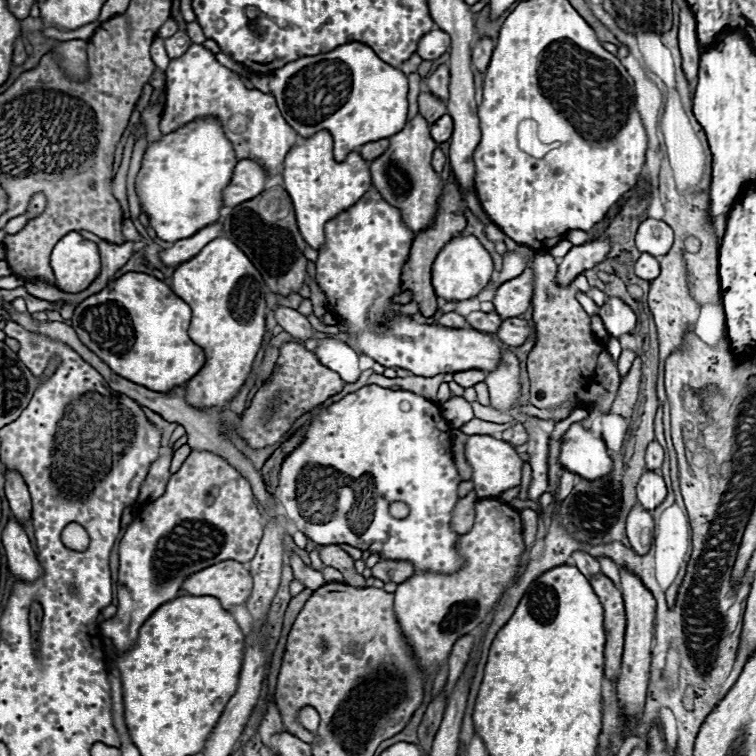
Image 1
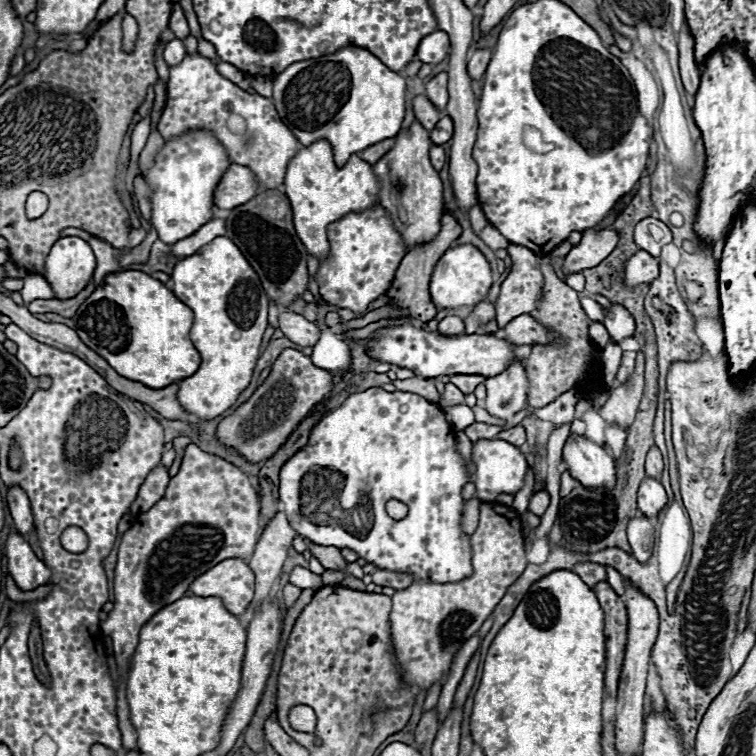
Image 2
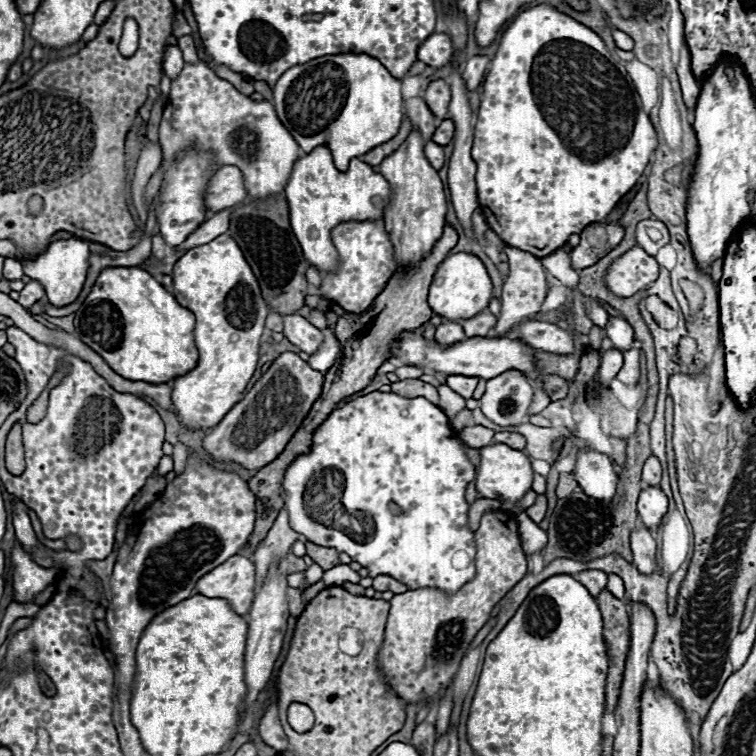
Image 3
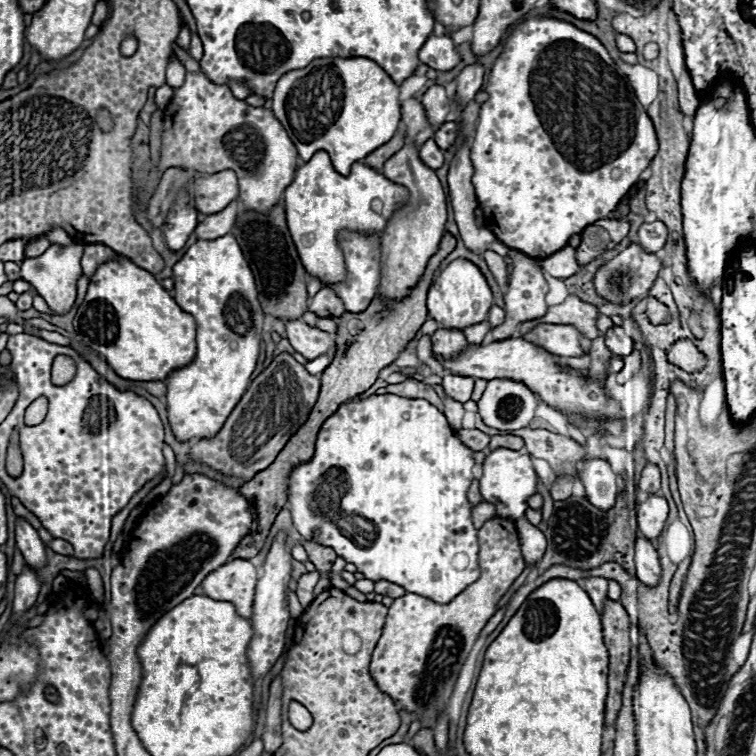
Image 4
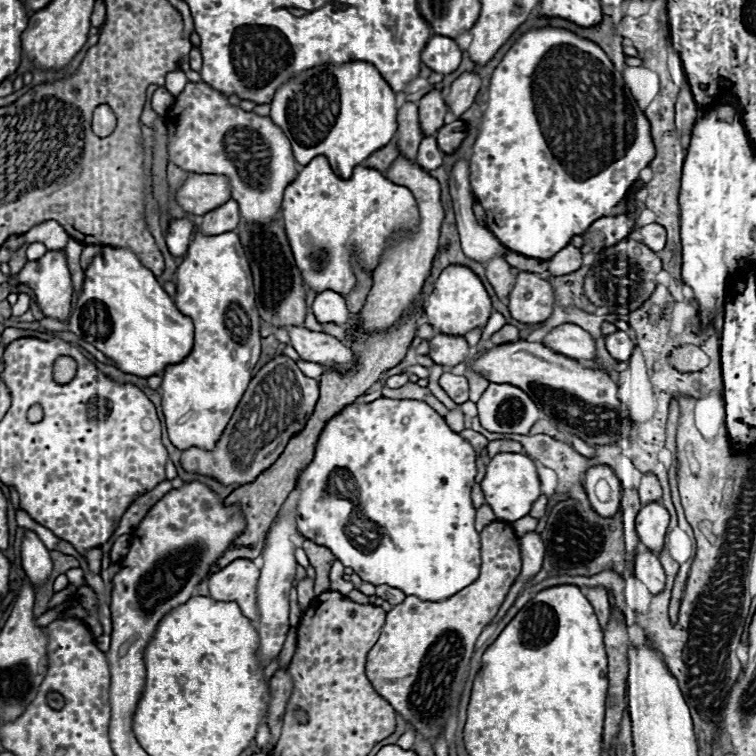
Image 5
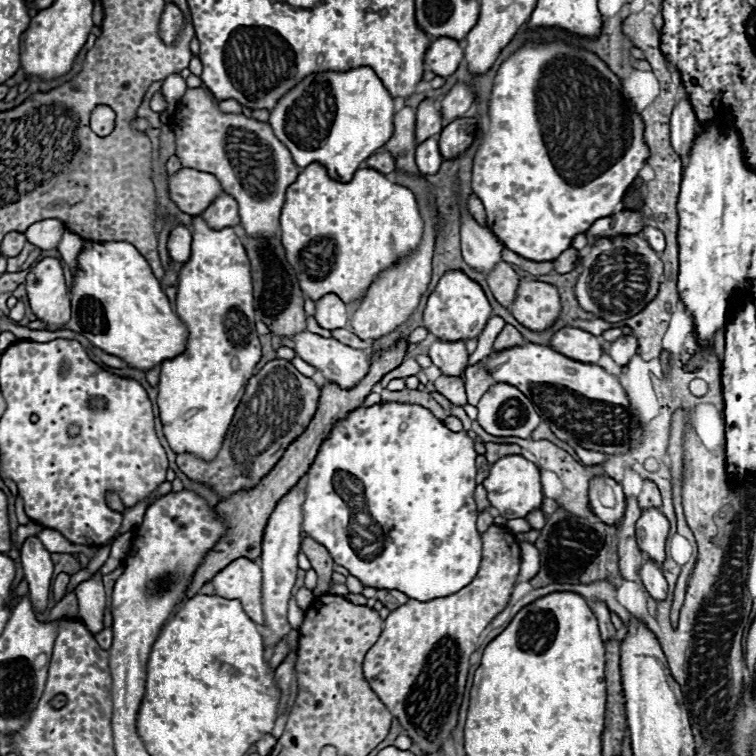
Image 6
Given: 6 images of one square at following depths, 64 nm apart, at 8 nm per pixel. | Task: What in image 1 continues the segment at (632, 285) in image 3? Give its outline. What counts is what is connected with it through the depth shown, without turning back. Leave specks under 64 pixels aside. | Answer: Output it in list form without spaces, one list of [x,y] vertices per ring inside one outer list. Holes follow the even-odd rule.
[[[642,252],[642,256],[634,262],[634,274],[642,280],[654,280],[660,274],[660,266],[658,260],[646,252]]]

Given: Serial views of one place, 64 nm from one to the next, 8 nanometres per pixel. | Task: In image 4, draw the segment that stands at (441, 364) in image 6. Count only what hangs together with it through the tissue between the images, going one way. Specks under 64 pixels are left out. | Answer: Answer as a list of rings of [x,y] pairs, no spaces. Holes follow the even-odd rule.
[[[438,328],[432,334],[432,352],[438,358],[452,360],[466,348],[468,348],[468,342],[462,332],[446,332],[446,328]]]

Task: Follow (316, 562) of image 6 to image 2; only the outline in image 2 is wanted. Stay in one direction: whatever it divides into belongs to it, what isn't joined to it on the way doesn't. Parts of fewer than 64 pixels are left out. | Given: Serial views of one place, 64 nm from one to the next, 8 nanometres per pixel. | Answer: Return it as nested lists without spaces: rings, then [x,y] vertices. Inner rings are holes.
[[[310,544],[310,552],[314,558],[320,560],[320,564],[326,568],[326,570],[340,570],[344,568],[348,562],[342,558],[340,550],[334,548],[334,546],[318,546],[318,544]]]

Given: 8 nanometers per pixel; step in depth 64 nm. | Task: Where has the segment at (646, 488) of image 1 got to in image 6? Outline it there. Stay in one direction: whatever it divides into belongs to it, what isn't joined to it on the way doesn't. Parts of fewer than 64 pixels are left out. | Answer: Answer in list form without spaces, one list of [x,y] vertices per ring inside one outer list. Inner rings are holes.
[[[650,508],[650,512],[642,512],[640,520],[636,522],[636,536],[638,548],[656,564],[662,566],[666,560],[666,538],[668,538],[668,520],[662,516],[660,510]]]

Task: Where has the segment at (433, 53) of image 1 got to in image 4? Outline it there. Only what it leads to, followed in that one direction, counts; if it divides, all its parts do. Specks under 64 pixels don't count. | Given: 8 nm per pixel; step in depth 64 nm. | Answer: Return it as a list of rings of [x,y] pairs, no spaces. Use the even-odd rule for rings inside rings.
[[[430,36],[420,48],[418,56],[422,64],[428,64],[430,68],[440,72],[448,72],[460,62],[456,44],[450,36]]]

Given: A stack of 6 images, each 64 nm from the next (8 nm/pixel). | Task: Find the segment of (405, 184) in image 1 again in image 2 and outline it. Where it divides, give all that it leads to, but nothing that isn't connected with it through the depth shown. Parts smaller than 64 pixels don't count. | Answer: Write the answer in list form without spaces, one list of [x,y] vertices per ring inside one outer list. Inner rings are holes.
[[[414,122],[406,132],[396,136],[394,148],[374,164],[374,172],[382,182],[380,204],[386,208],[394,228],[402,234],[404,248],[410,252],[412,248],[432,242],[440,232],[440,220],[444,214],[444,196],[442,196],[442,180],[438,172],[432,168],[428,150],[430,136],[422,128],[422,124]]]

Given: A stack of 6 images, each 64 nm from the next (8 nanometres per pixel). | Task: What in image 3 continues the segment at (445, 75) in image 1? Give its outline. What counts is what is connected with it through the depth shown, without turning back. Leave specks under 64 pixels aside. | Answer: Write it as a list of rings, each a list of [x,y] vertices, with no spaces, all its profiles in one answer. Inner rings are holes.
[[[444,80],[432,82],[424,92],[424,102],[428,104],[436,120],[444,120],[448,112],[448,104],[450,104],[450,88],[446,86],[446,82]]]

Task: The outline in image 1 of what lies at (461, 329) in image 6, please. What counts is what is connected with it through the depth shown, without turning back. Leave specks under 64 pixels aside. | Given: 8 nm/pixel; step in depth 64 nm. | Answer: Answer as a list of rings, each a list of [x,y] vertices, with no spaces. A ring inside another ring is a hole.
[[[460,234],[454,240],[450,240],[450,244],[446,244],[446,248],[442,248],[442,252],[438,254],[432,266],[432,286],[434,286],[436,296],[446,302],[470,300],[488,286],[492,270],[494,270],[492,258],[484,250],[484,246],[474,236]]]

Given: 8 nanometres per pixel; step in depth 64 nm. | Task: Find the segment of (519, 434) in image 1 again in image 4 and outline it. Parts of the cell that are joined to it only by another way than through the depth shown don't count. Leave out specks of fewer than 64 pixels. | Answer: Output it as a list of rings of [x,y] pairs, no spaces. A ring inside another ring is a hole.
[[[494,436],[490,440],[490,450],[496,450],[496,448],[510,448],[510,450],[520,450],[524,448],[522,444],[522,438],[516,438],[516,436]]]

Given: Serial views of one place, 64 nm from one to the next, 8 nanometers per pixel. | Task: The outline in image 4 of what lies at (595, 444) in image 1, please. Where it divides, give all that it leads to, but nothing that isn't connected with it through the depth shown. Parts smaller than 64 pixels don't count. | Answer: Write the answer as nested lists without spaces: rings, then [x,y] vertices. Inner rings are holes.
[[[602,458],[584,460],[580,464],[580,474],[586,488],[586,498],[600,510],[610,510],[618,496],[618,476],[612,472],[610,464]]]

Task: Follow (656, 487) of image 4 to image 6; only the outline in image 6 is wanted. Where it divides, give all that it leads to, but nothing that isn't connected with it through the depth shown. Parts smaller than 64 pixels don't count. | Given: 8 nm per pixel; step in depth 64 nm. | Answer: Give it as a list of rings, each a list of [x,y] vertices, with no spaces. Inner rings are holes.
[[[644,482],[644,488],[638,496],[638,506],[640,510],[650,510],[650,508],[660,508],[662,506],[662,500],[660,500],[660,492],[656,488],[654,482]]]

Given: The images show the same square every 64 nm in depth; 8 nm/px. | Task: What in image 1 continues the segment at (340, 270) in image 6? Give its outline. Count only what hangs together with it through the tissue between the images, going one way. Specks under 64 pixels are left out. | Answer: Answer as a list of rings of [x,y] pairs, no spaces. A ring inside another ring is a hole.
[[[316,132],[310,140],[302,140],[290,150],[284,160],[284,188],[292,198],[296,210],[296,222],[302,238],[314,250],[324,246],[324,224],[340,212],[352,208],[372,186],[368,162],[350,152],[344,162],[336,162],[332,156],[332,136],[328,132]]]

